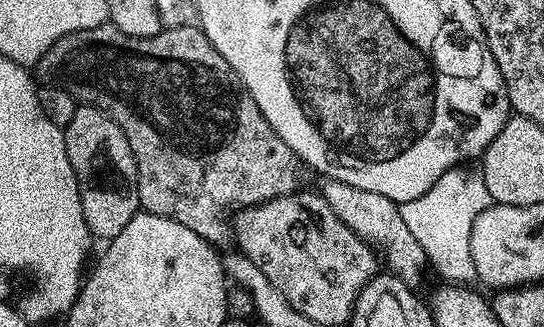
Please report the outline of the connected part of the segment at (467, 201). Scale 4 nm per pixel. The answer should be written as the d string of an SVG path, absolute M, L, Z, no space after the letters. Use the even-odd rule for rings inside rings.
M457 168L447 170L438 181L434 188L427 190L422 196L418 196L409 202L399 203L400 215L406 228L410 228L410 233L418 244L422 244L424 257L427 265L432 266L441 274L443 281L448 284L472 284L477 281L474 260L470 256L470 232L474 228L474 220L486 207L493 205L490 192L486 192L486 184L479 173L471 174L468 168Z

